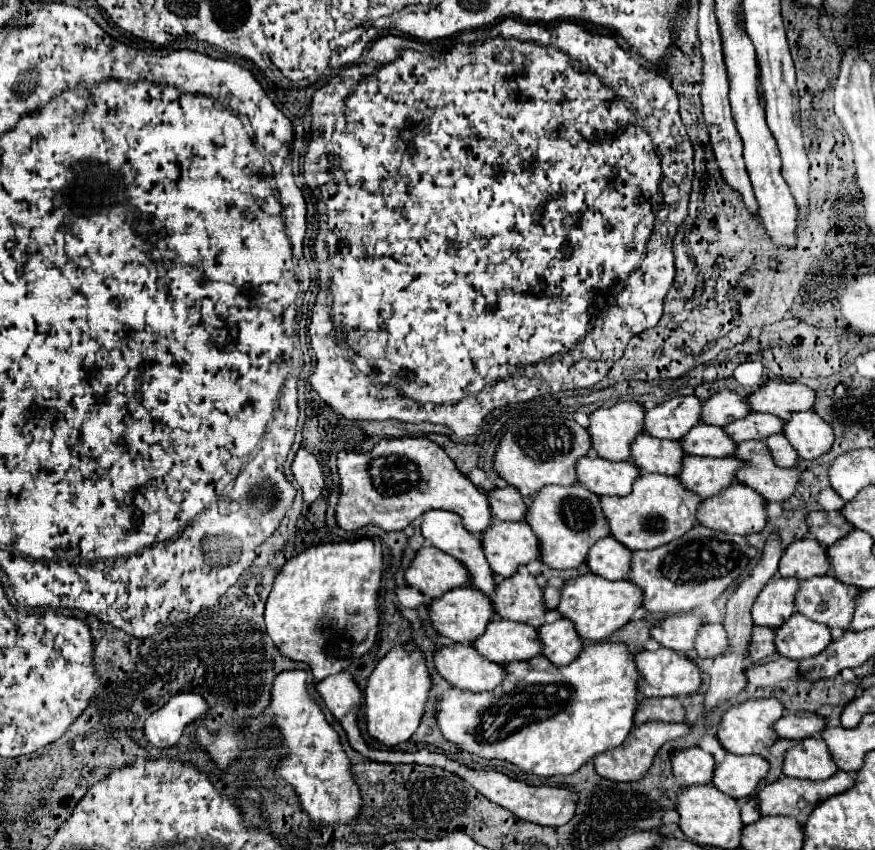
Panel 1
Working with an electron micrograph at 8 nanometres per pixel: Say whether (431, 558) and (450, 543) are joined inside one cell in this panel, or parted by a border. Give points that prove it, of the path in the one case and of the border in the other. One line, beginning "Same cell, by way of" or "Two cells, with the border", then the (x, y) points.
Two cells, with the border (428, 544), (461, 560), (466, 565), (466, 568), (468, 568), (471, 585)

